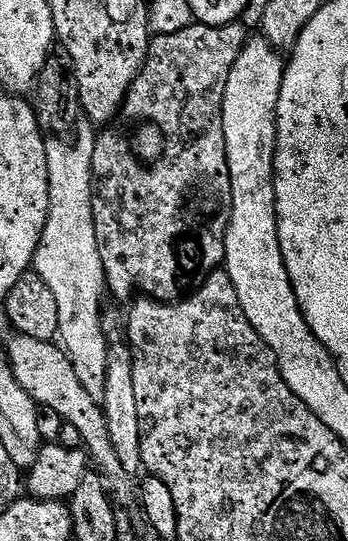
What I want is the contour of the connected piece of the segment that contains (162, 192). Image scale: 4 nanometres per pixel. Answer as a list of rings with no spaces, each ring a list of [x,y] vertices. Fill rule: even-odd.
[[[193,23],[176,33],[152,36],[147,61],[123,100],[122,116],[159,126],[164,138],[183,152],[176,161],[145,167],[138,157],[129,155],[128,142],[126,145],[117,134],[103,131],[95,138],[91,202],[97,247],[107,276],[107,289],[123,301],[130,302],[136,295],[153,297],[156,301],[181,301],[190,297],[196,286],[223,265],[225,235],[229,231],[233,203],[229,163],[225,156],[223,100],[229,71],[233,71],[233,63],[237,63],[237,55],[245,44],[244,38],[235,37],[235,28],[234,24]]]

